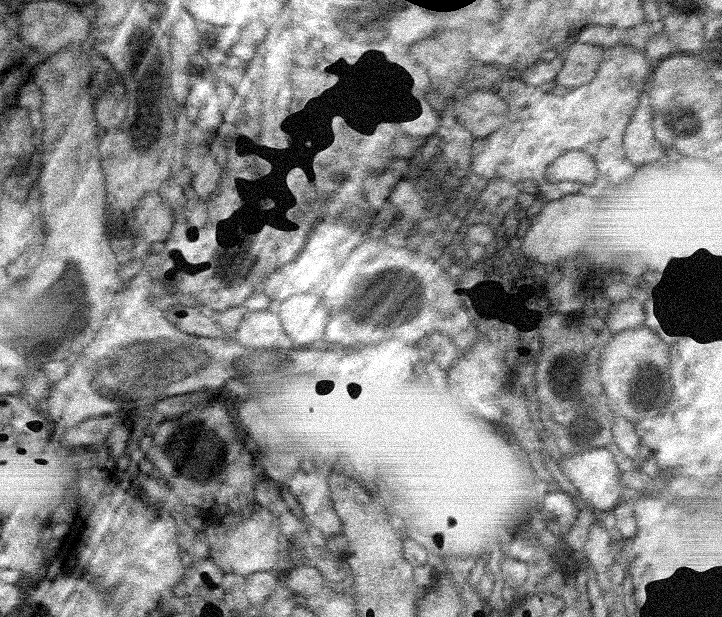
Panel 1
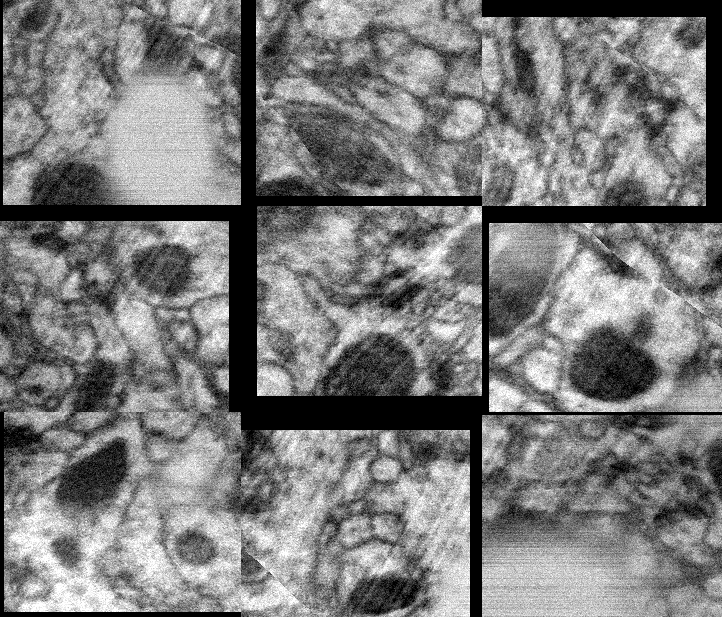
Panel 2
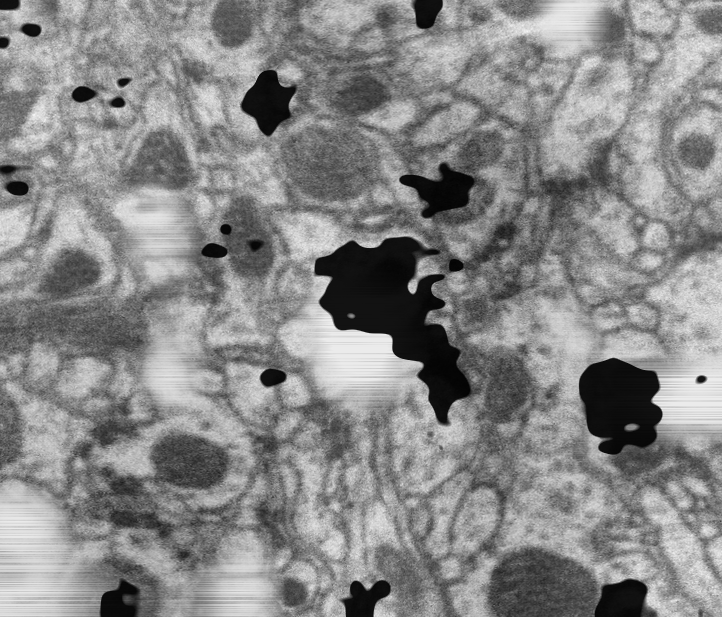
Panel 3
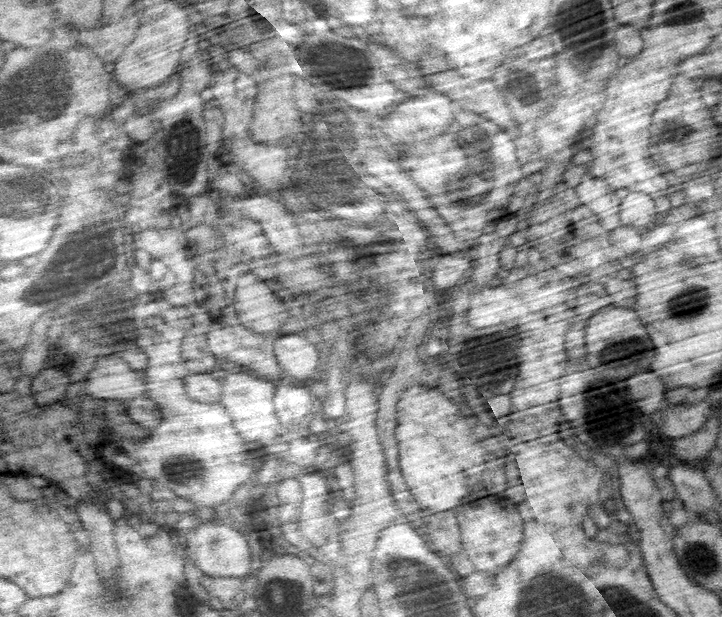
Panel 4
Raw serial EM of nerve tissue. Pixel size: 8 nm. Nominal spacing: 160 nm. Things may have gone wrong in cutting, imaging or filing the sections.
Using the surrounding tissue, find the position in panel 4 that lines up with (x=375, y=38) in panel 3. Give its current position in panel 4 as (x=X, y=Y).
(x=363, y=16)

